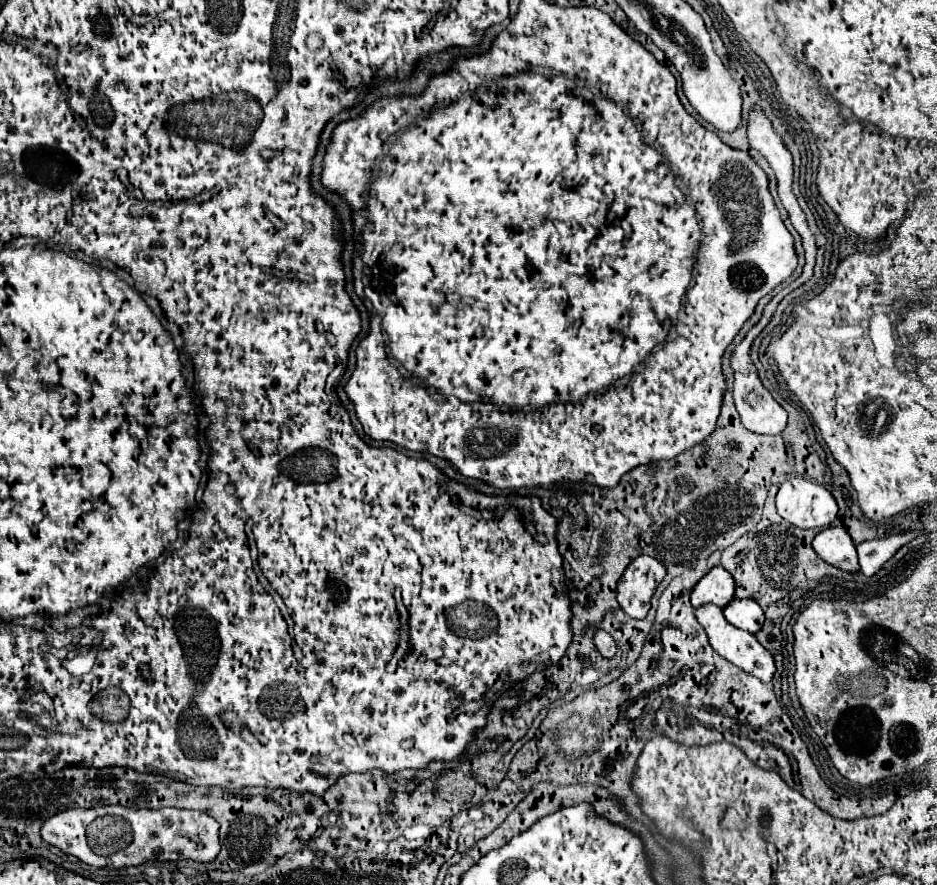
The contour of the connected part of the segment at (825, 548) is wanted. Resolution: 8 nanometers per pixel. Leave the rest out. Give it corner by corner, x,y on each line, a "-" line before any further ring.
844,527
822,529
814,537
812,547
822,561
828,561
828,565
838,567
840,571
846,571
852,575
856,575
860,571
856,547
854,547
854,543

